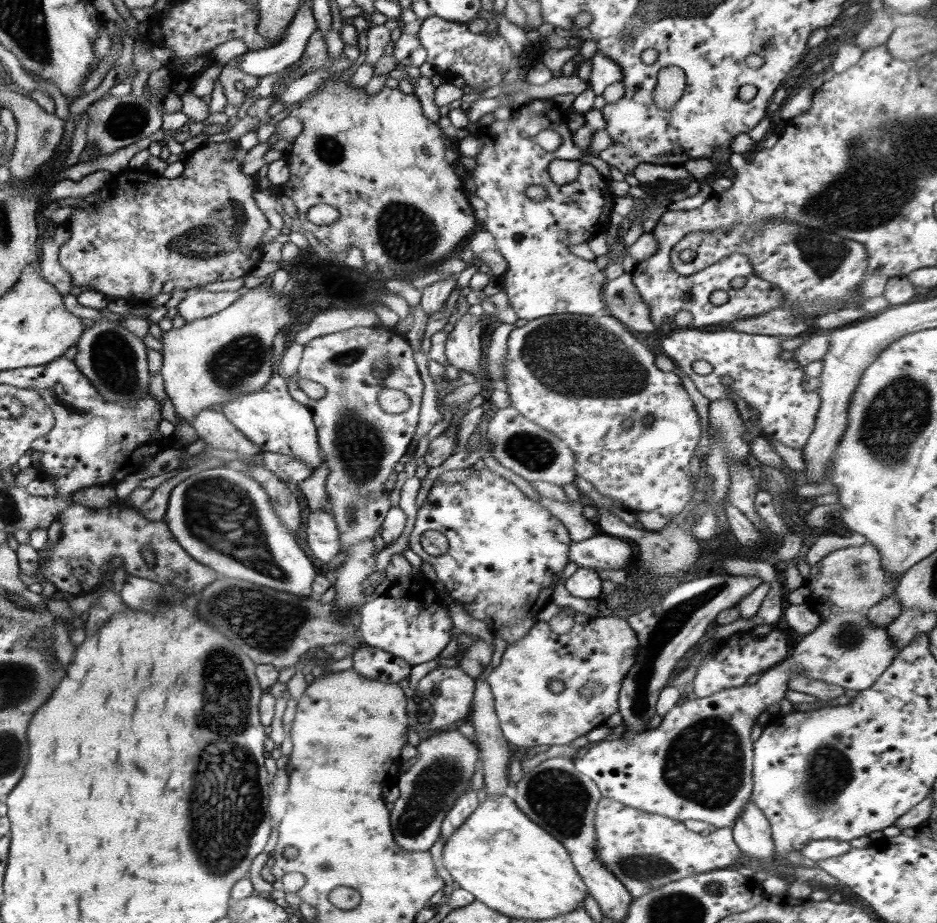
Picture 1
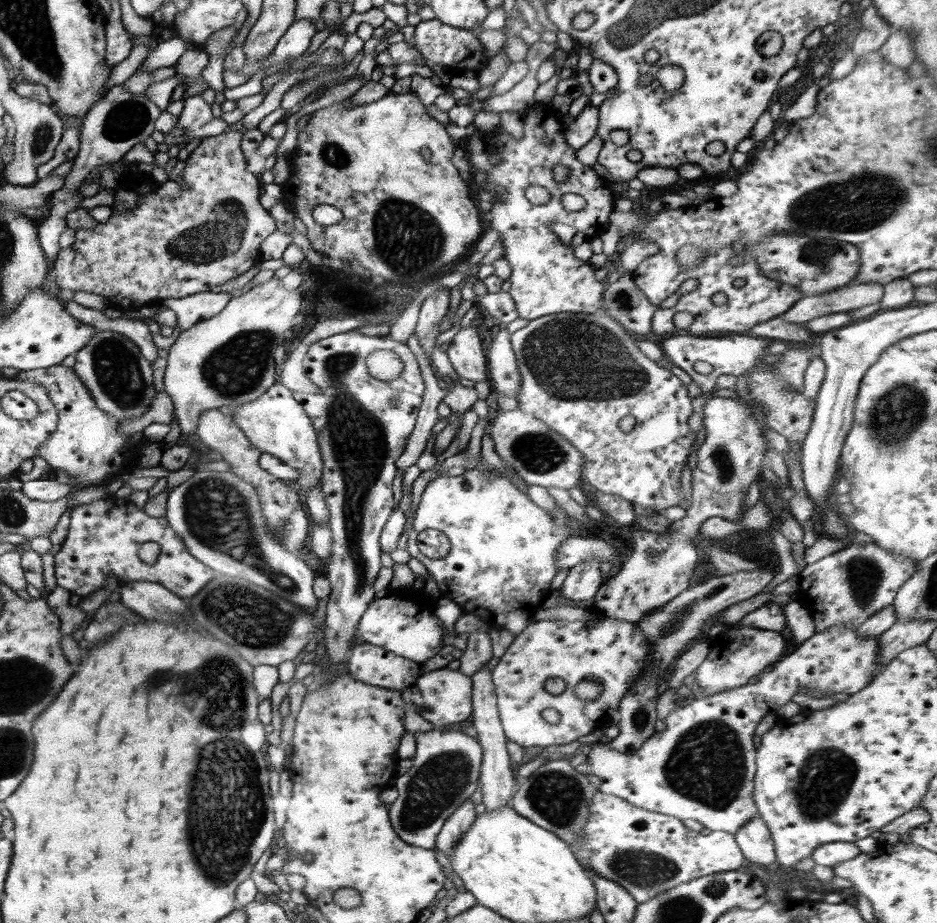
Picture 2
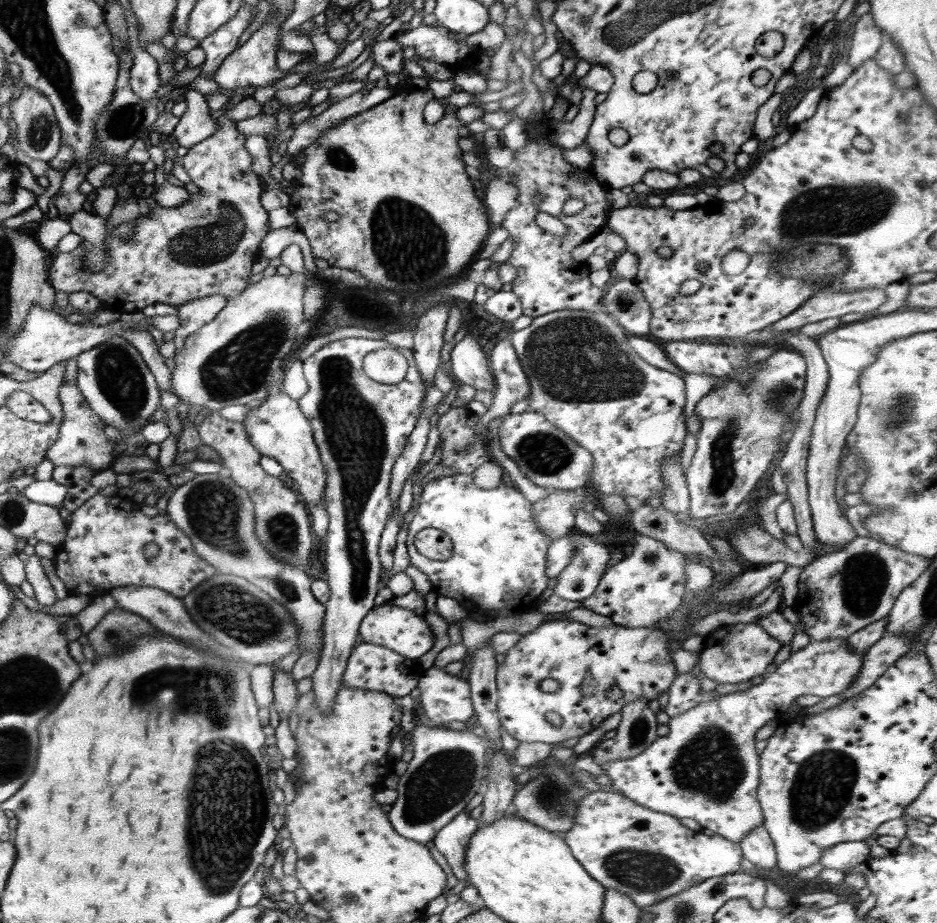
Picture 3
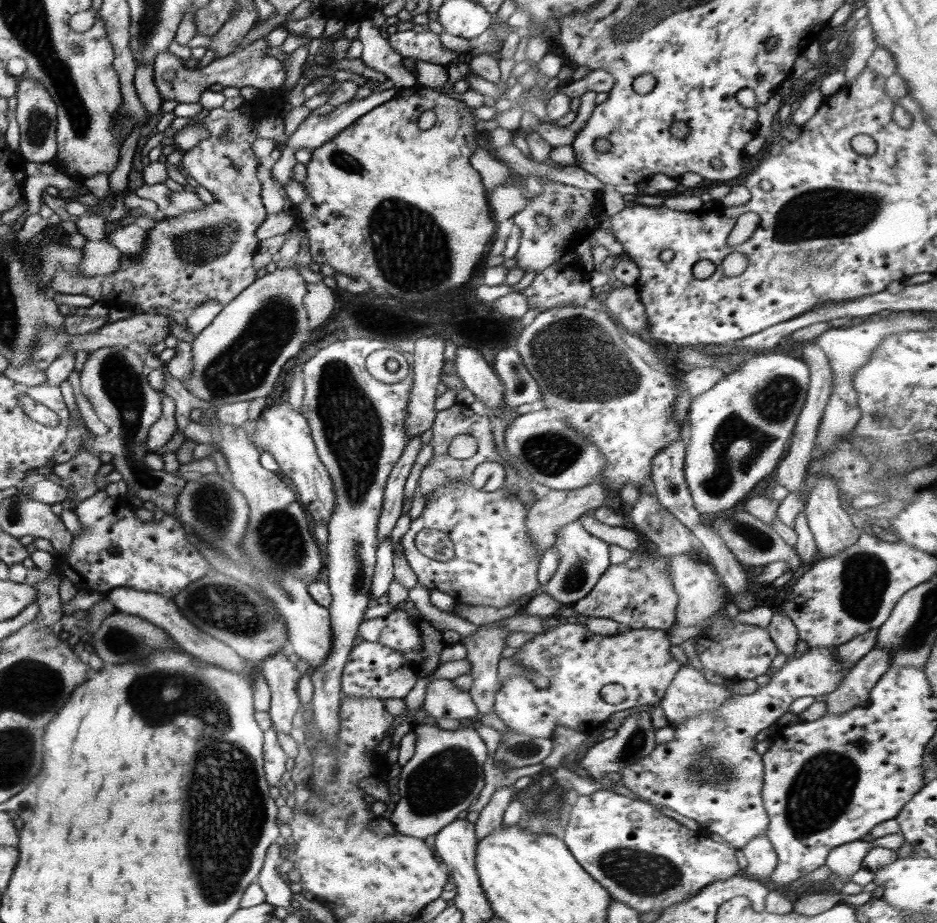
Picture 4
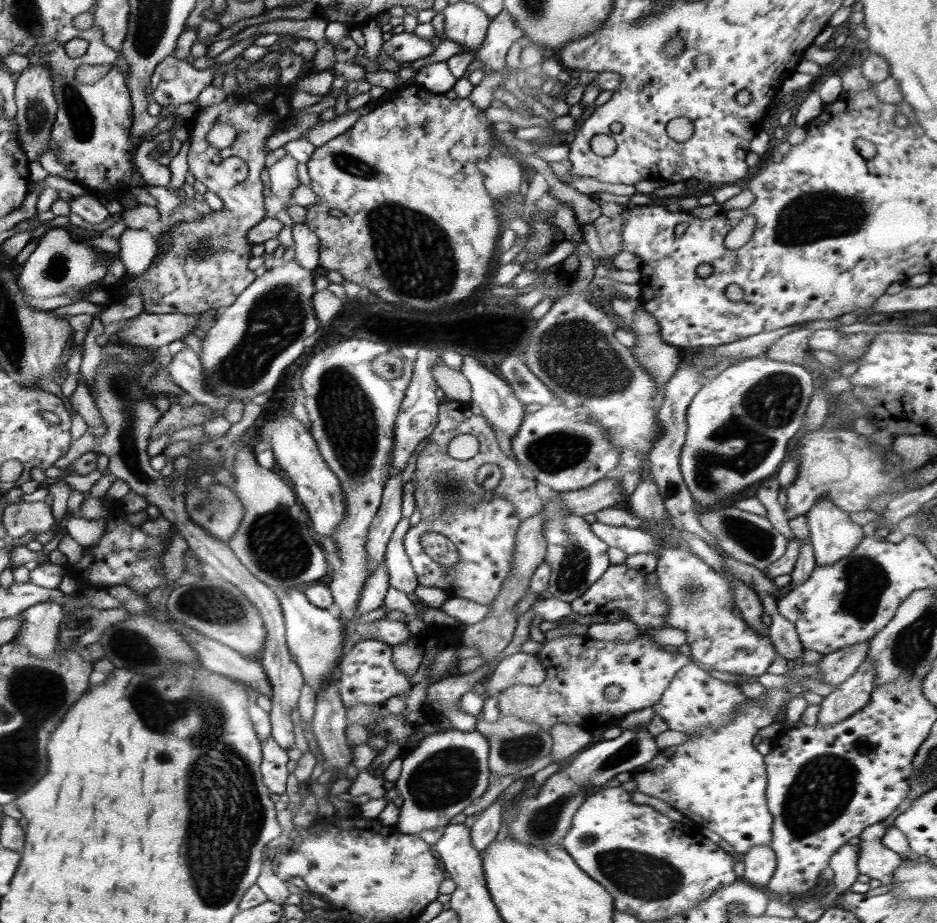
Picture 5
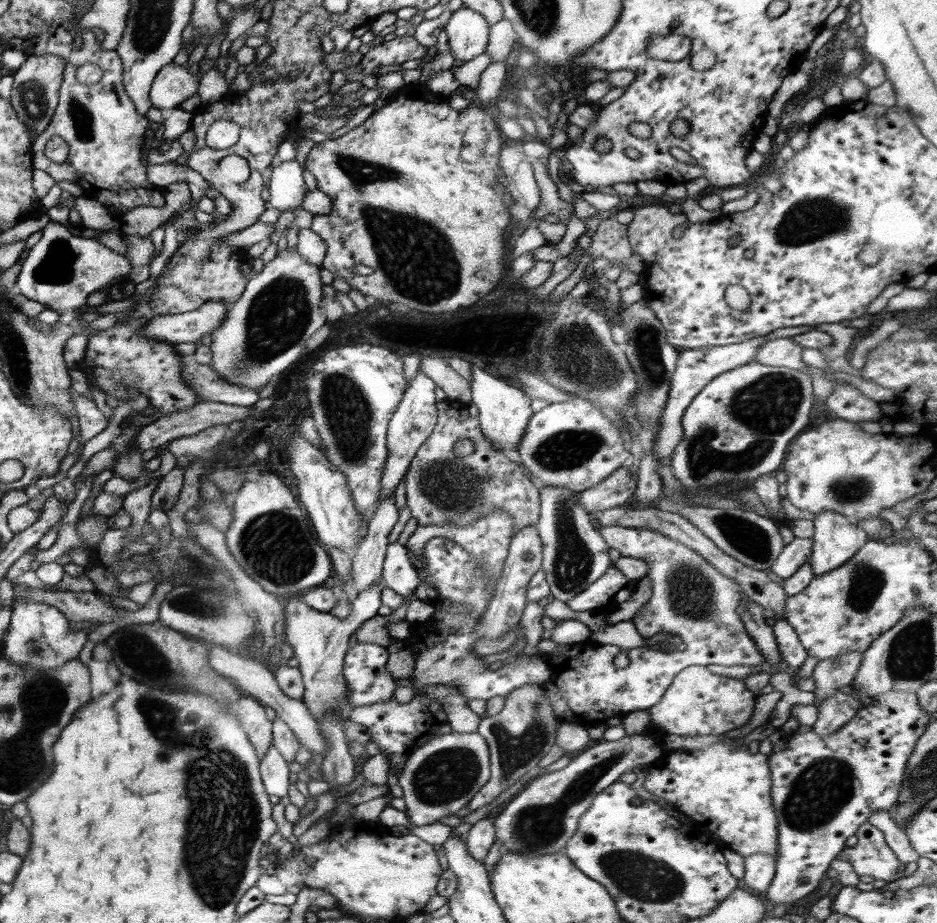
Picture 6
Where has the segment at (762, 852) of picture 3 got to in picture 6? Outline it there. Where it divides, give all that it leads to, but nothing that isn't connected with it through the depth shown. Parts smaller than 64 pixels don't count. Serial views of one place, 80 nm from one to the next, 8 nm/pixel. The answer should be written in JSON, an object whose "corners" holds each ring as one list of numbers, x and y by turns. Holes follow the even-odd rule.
{"corners":[[753,854,745,858,745,875,741,884,754,894,763,895,775,875,777,859,767,854]]}

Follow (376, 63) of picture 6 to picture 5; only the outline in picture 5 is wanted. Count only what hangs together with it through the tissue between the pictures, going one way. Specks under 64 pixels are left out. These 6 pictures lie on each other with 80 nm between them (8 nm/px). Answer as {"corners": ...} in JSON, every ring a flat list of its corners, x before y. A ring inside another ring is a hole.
{"corners":[[387,33,383,41,382,50,396,62,413,62,419,58,426,58,434,52,436,41,420,38,414,33]]}

